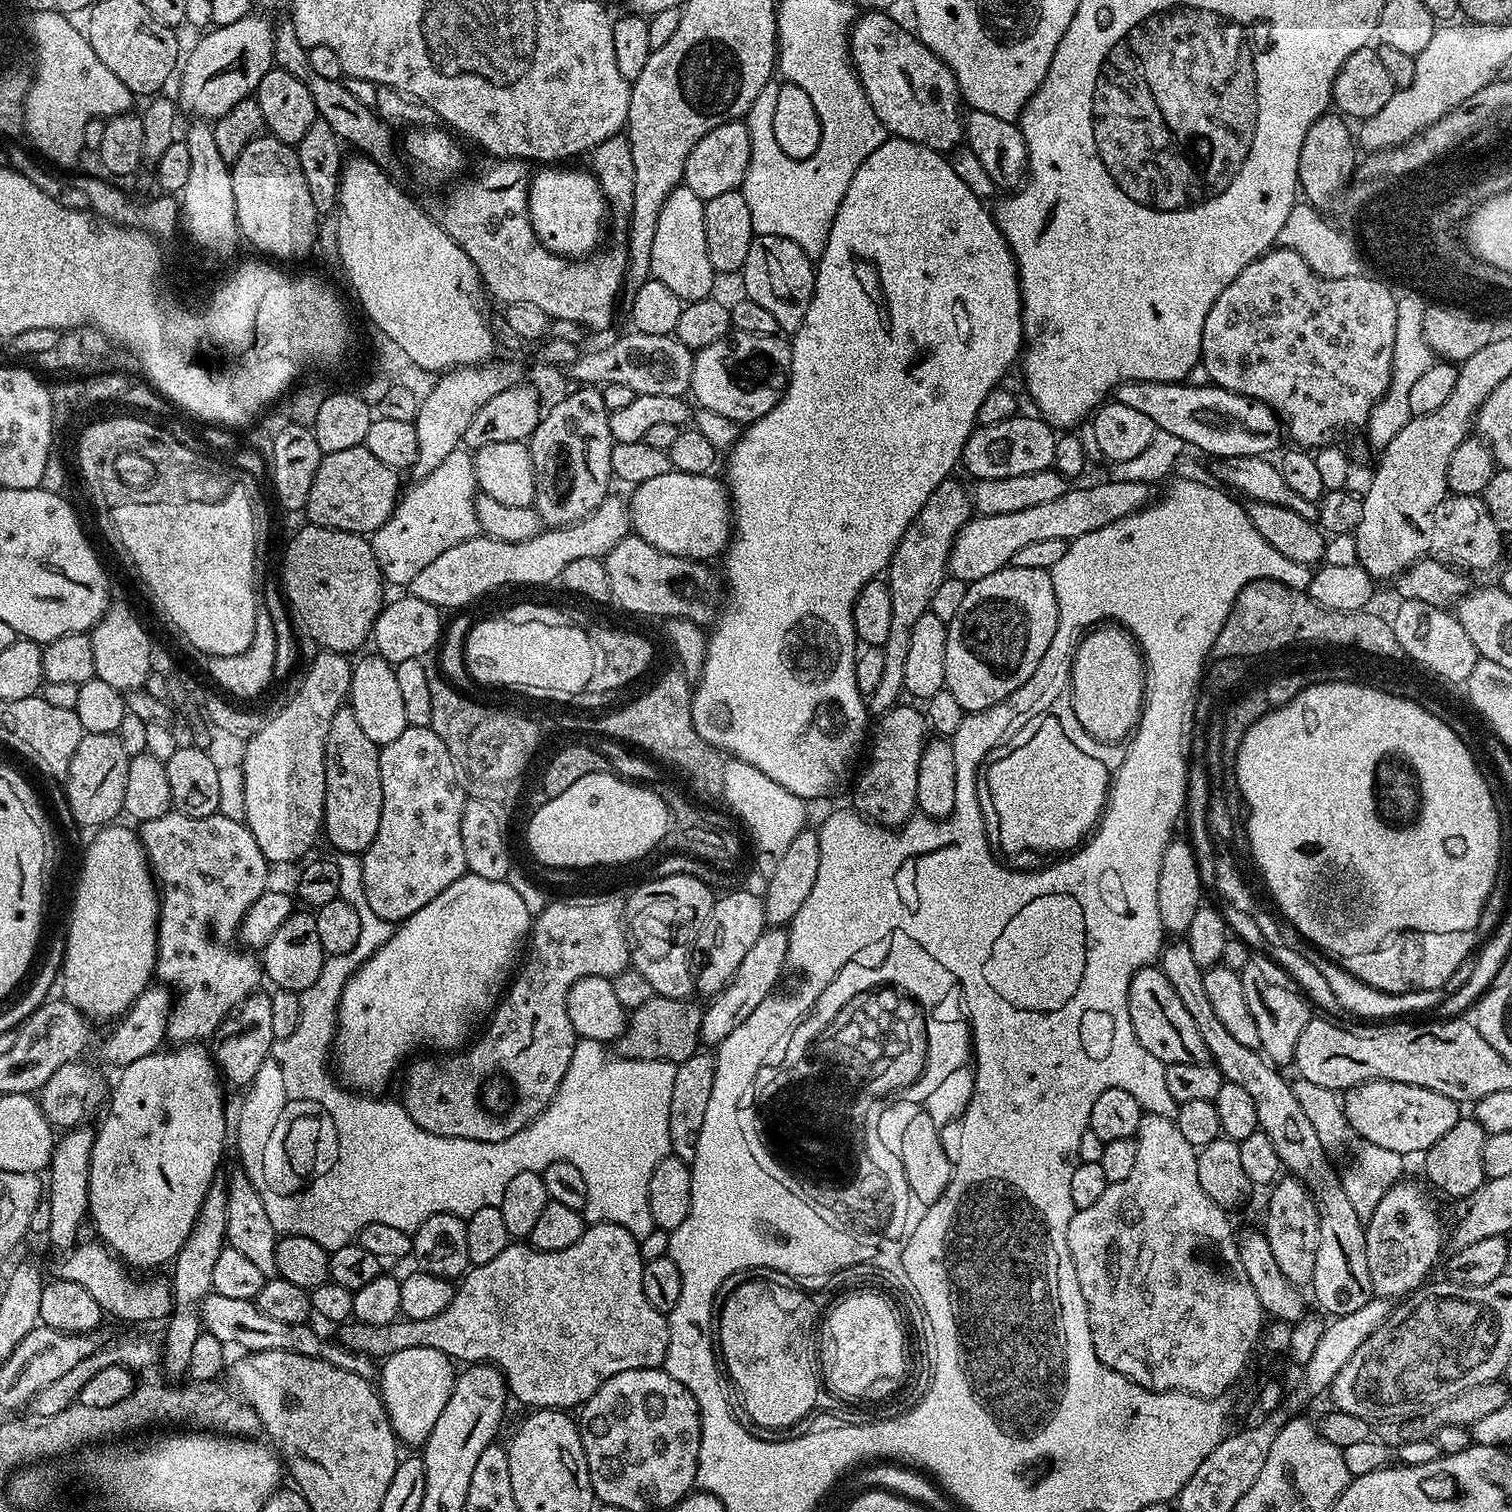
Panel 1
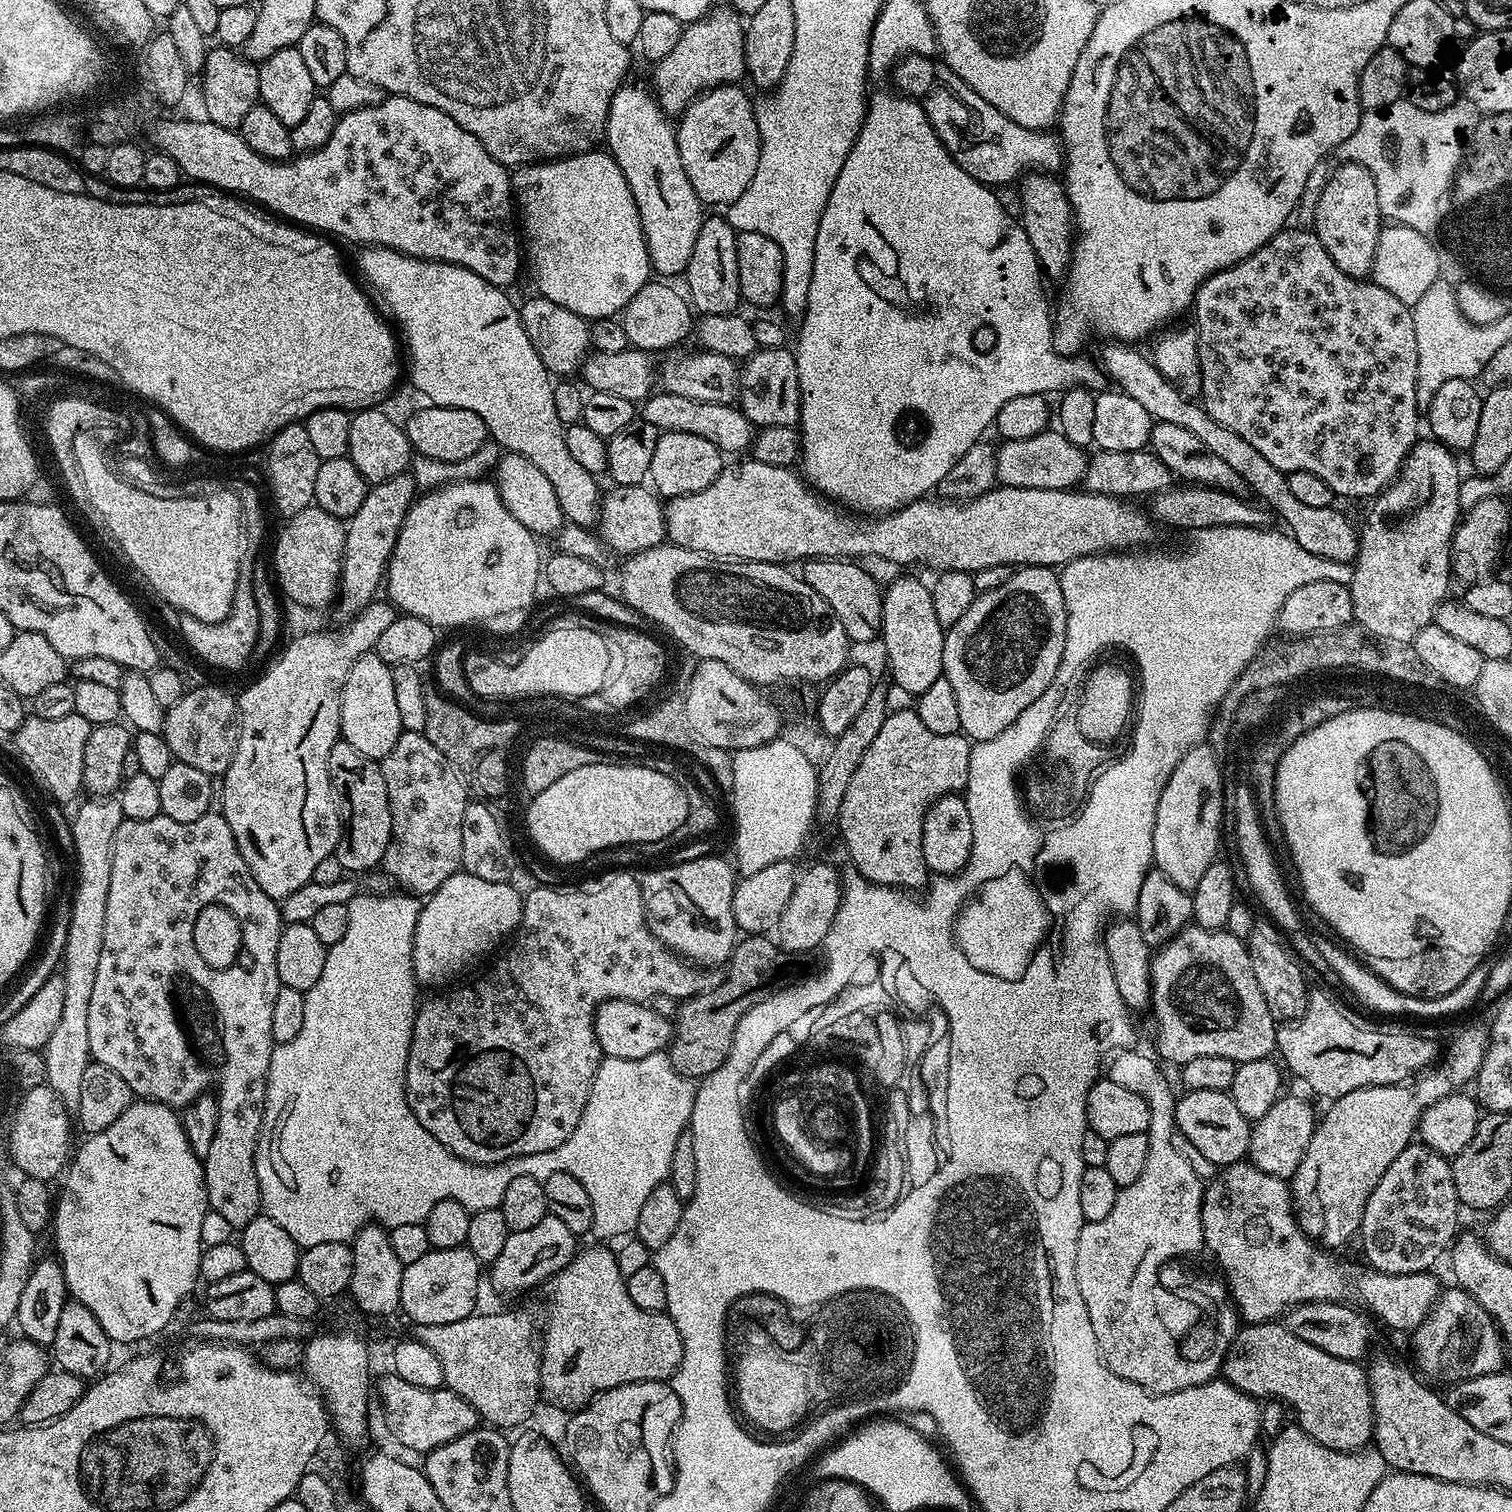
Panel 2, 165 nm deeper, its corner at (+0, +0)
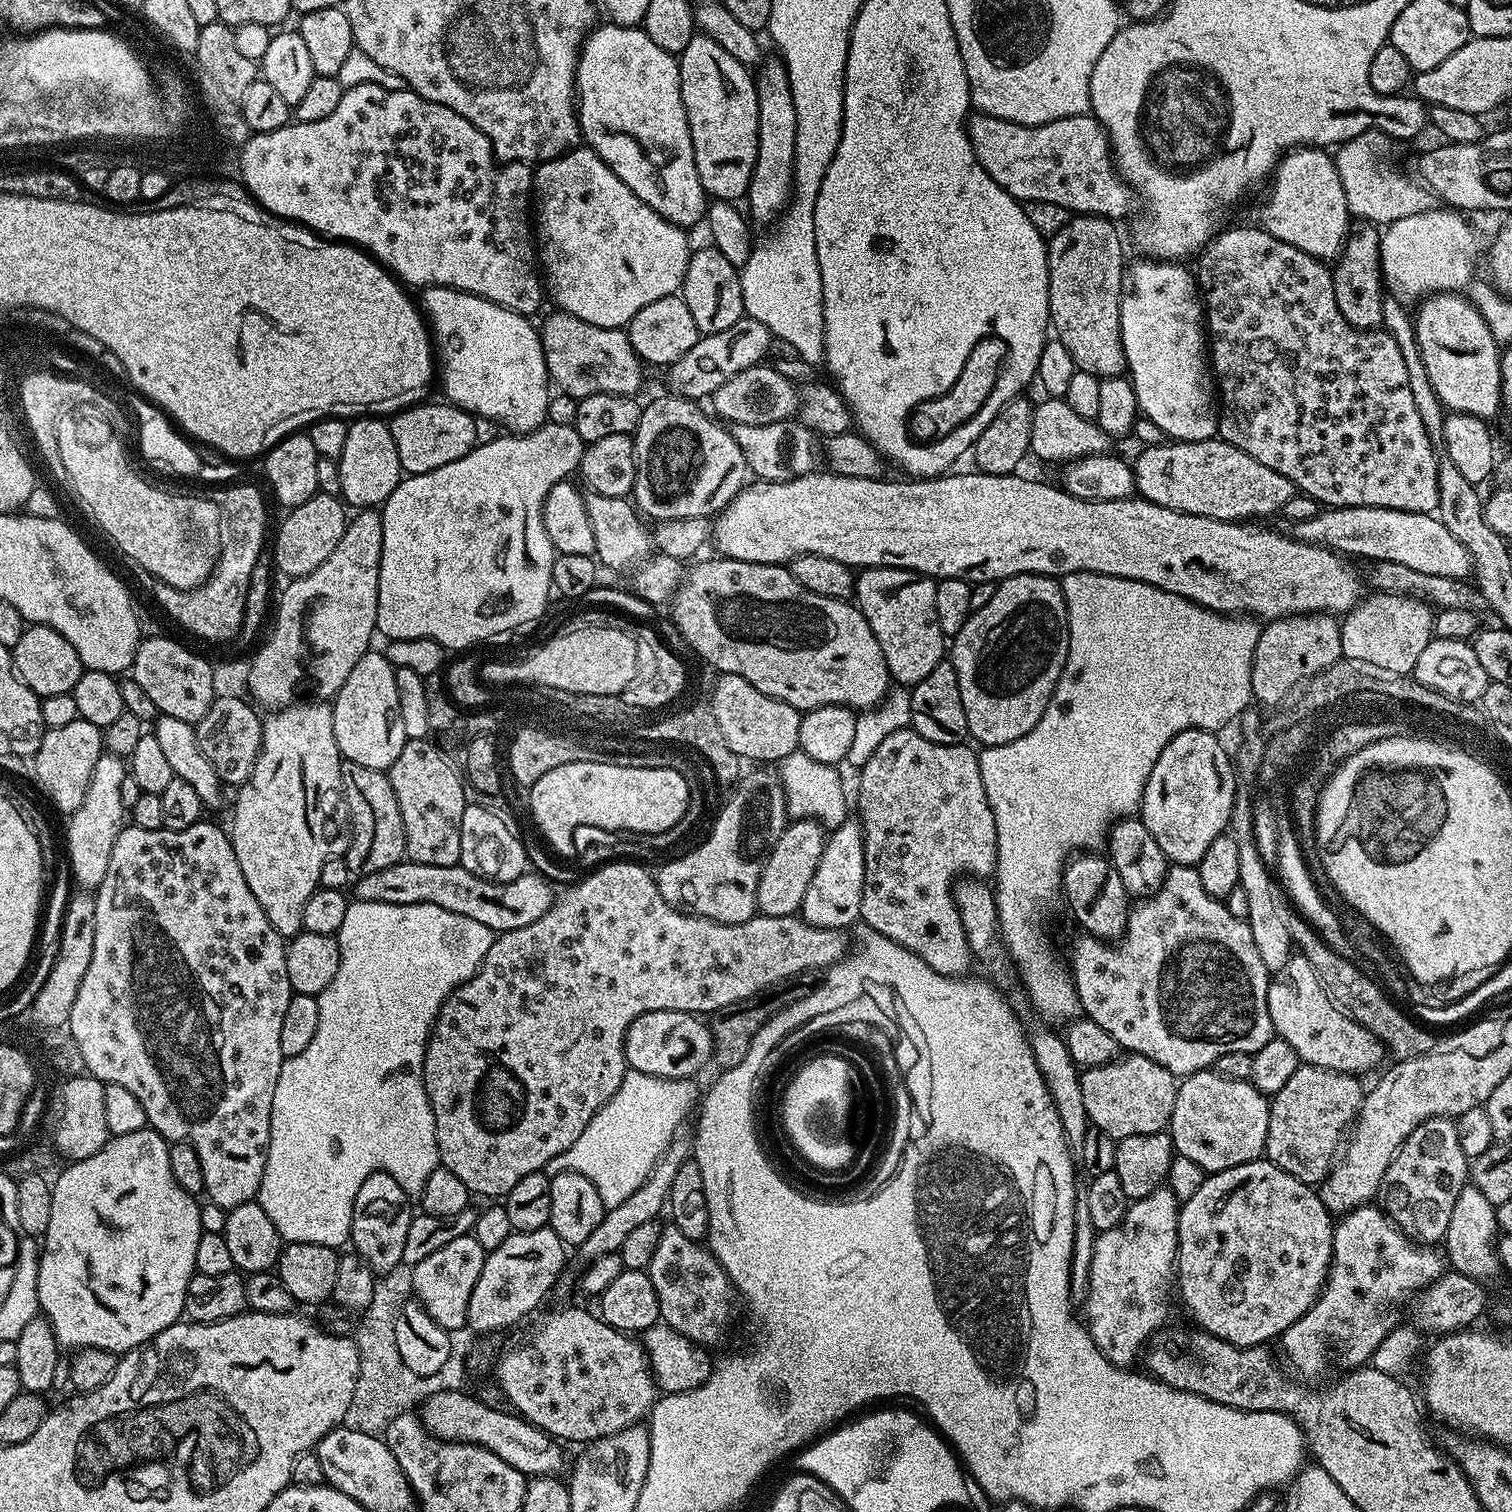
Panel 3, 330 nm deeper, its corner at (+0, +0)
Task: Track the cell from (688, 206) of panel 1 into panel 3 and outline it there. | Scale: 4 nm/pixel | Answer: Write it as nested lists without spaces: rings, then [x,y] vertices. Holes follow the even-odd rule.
[[[611,22],[602,24],[593,27],[592,31],[584,37],[584,43],[580,45],[580,60],[576,64],[576,115],[580,118],[580,135],[583,143],[592,147],[604,159],[606,166],[610,166],[610,170],[614,170],[614,174],[618,174],[618,178],[622,178],[622,182],[626,182],[626,186],[630,186],[630,190],[634,190],[634,194],[638,194],[638,198],[646,202],[646,206],[650,206],[650,210],[662,214],[662,218],[666,218],[671,224],[677,224],[685,230],[692,230],[699,220],[701,223],[705,219],[709,201],[698,178],[698,166],[694,166],[694,146],[680,93],[679,59],[673,53],[662,50],[662,46],[654,46],[652,39],[644,33],[643,27],[623,28]]]

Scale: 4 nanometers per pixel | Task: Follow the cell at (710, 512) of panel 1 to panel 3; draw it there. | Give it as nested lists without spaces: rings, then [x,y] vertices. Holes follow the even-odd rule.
[[[817,470],[799,476],[793,480],[783,480],[782,482],[774,482],[773,480],[756,480],[749,483],[742,491],[739,492],[726,505],[723,512],[715,517],[714,527],[712,529],[712,540],[721,557],[730,560],[741,560],[742,562],[754,562],[755,564],[778,564],[781,566],[787,565],[789,562],[796,559],[798,556],[821,556],[822,558],[830,558],[834,562],[842,562],[847,564],[853,570],[863,570],[866,568],[905,568],[911,572],[919,572],[922,576],[931,576],[933,578],[943,578],[946,576],[959,576],[960,579],[971,582],[972,584],[987,584],[989,582],[999,582],[1010,578],[1011,576],[1021,576],[1022,574],[1034,574],[1035,576],[1051,576],[1053,578],[1063,578],[1069,576],[1071,572],[1097,572],[1098,574],[1106,574],[1114,578],[1126,578],[1134,582],[1146,582],[1150,586],[1154,586],[1158,590],[1166,590],[1170,594],[1178,594],[1182,598],[1192,600],[1196,604],[1200,604],[1203,608],[1209,608],[1211,612],[1222,612],[1225,614],[1247,614],[1252,618],[1259,618],[1261,621],[1267,622],[1270,620],[1280,620],[1283,616],[1303,616],[1305,612],[1326,612],[1329,614],[1347,614],[1361,603],[1362,595],[1360,596],[1360,580],[1362,584],[1362,576],[1359,576],[1354,569],[1351,568],[1349,561],[1345,559],[1341,553],[1333,552],[1331,548],[1324,548],[1320,544],[1307,544],[1301,540],[1292,539],[1291,535],[1280,532],[1271,532],[1268,528],[1255,528],[1256,524],[1252,522],[1233,522],[1230,520],[1215,520],[1209,516],[1195,516],[1194,514],[1182,514],[1174,510],[1166,510],[1166,506],[1158,506],[1154,502],[1143,498],[1129,498],[1127,500],[1115,500],[1114,502],[1086,502],[1082,498],[1074,498],[1069,492],[1065,492],[1063,487],[1052,484],[1043,484],[1040,480],[1027,480],[1026,477],[1020,476],[1021,474],[1013,474],[1010,476],[995,476],[994,474],[986,474],[979,470],[971,470],[972,472],[956,472],[945,474],[943,476],[934,476],[931,478],[900,478],[904,480],[891,480],[885,478],[883,480],[875,480],[874,478],[850,478],[849,476],[839,476],[837,472],[831,470]]]

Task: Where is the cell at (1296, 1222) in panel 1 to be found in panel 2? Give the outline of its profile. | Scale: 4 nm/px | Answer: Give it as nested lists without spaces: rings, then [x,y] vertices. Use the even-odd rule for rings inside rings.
[[[1464,1028],[1460,1036],[1452,1040],[1448,1049],[1443,1049],[1438,1063],[1425,1068],[1411,1081],[1410,1086],[1403,1084],[1387,1084],[1386,1086],[1366,1086],[1358,1090],[1350,1090],[1350,1094],[1340,1096],[1327,1106],[1328,1113],[1319,1117],[1314,1134],[1310,1138],[1310,1146],[1306,1146],[1306,1154],[1292,1175],[1290,1187],[1292,1190],[1292,1207],[1301,1230],[1308,1239],[1316,1241],[1321,1248],[1337,1250],[1348,1239],[1355,1237],[1360,1231],[1362,1214],[1366,1210],[1366,1202],[1370,1194],[1374,1194],[1374,1186],[1386,1174],[1390,1162],[1402,1154],[1402,1150],[1413,1143],[1420,1116],[1425,1108],[1429,1108],[1452,1092],[1467,1089],[1475,1081],[1488,1049],[1488,1028]]]

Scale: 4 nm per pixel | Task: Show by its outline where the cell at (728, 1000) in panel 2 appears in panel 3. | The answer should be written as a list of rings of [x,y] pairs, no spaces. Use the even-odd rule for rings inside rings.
[[[803,972],[784,980],[769,991],[760,993],[759,996],[751,996],[742,1002],[734,1002],[730,1006],[720,1009],[710,1020],[712,1055],[715,1063],[720,1063],[721,1069],[738,1066],[738,1062],[742,1062],[742,1058],[746,1058],[746,1050],[750,1050],[750,1042],[754,1042],[754,1034],[758,1034],[758,1030],[762,1030],[764,1023],[774,1014],[778,1014],[778,1010],[810,995],[817,983],[817,973]]]

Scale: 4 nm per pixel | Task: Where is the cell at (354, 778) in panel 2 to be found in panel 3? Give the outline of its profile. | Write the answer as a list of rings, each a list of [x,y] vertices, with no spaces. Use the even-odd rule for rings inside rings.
[[[344,760],[340,773],[346,816],[350,821],[351,843],[346,849],[348,869],[361,877],[374,874],[374,870],[386,870],[386,866],[394,866],[405,859],[402,810],[398,806],[398,798],[394,798],[394,786],[390,786],[387,771]]]

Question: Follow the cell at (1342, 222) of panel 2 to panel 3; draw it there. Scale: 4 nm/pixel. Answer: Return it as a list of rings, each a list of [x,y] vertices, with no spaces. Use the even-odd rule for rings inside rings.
[[[1372,226],[1362,227],[1366,228],[1360,228],[1357,232],[1356,229],[1349,231],[1344,248],[1331,269],[1334,302],[1338,302],[1338,310],[1342,310],[1342,318],[1346,318],[1350,326],[1376,330],[1384,323],[1382,302],[1386,295],[1384,274],[1380,271],[1380,232]]]

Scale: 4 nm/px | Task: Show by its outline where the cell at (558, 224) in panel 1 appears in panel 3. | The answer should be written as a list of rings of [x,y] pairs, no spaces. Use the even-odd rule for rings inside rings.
[[[577,146],[570,152],[554,158],[553,160],[546,160],[537,163],[534,168],[534,175],[532,178],[532,190],[534,193],[534,240],[538,245],[538,260],[542,265],[542,276],[546,281],[546,292],[549,297],[553,296],[556,299],[555,307],[561,312],[569,312],[574,314],[574,318],[582,318],[582,322],[590,322],[594,326],[602,326],[603,328],[624,328],[634,318],[634,314],[638,314],[638,310],[642,310],[642,306],[650,306],[650,302],[658,302],[658,298],[666,298],[673,294],[679,293],[684,286],[684,275],[688,269],[688,260],[692,257],[693,249],[688,248],[689,233],[685,229],[678,227],[677,224],[671,224],[666,218],[662,218],[662,214],[658,214],[654,210],[650,210],[650,206],[646,206],[646,202],[642,202],[638,198],[638,194],[634,194],[634,190],[630,190],[630,186],[626,186],[626,182],[622,182],[622,178],[618,178],[618,174],[614,174],[614,170],[610,170],[610,166],[606,166],[606,162],[599,154],[590,146]]]

